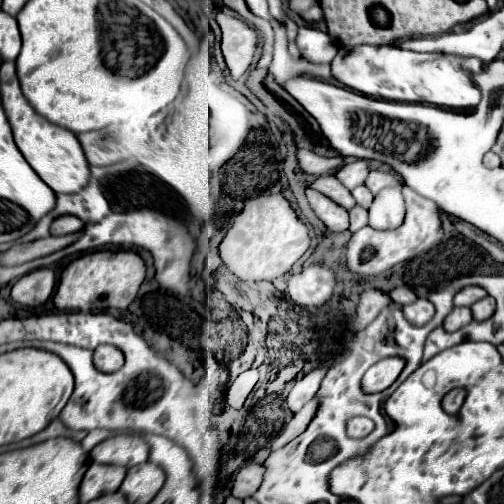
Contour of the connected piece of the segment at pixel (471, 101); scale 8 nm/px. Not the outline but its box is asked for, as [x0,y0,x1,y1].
[330,46,478,110]

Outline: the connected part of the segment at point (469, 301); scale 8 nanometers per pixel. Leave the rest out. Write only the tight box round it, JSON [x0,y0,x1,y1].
[454,286,488,306]

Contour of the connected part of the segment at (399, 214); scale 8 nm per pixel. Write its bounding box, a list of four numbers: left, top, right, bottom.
[370,188,404,230]

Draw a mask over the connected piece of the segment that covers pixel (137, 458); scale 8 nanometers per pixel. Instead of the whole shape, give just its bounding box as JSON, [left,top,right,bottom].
[90,436,148,468]

